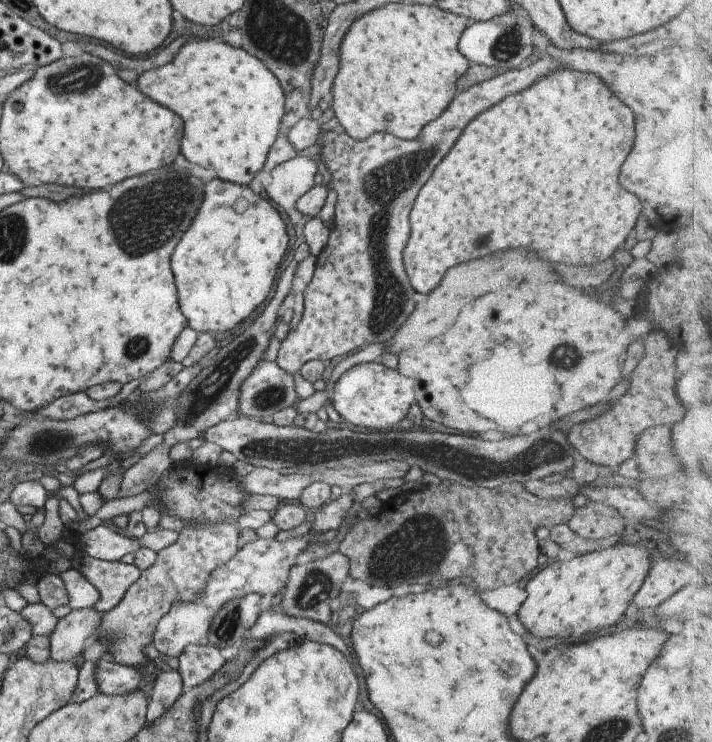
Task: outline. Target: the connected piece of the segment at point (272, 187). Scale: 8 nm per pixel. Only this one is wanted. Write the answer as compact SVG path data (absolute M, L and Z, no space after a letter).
M294 156L291 160L274 166L269 172L269 184L263 195L275 202L290 220L294 227L301 220L301 213L296 211L296 200L313 186L315 164L304 156Z

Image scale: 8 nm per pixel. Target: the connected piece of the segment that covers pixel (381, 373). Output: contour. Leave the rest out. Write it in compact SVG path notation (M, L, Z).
M374 360L349 367L340 374L329 400L343 421L372 431L383 431L405 417L409 405L414 403L414 388L412 378Z

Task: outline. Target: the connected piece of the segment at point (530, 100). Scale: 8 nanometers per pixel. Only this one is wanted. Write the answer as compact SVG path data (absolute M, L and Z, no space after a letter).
M567 68L549 71L533 81L529 88L506 96L495 106L480 112L467 123L457 137L457 142L453 144L453 148L433 169L414 198L408 218L411 236L402 250L402 261L411 288L415 292L430 293L441 282L445 270L451 266L473 260L473 258L481 258L499 250L507 250L507 248L531 248L541 258L563 262L563 264L593 264L614 256L617 248L622 246L625 236L629 234L629 230L633 228L641 210L639 200L627 190L623 190L617 182L619 166L629 154L631 146L633 146L633 114L625 104L621 104L621 100L617 100L607 90L607 86L601 82L601 78L595 76L595 73Z

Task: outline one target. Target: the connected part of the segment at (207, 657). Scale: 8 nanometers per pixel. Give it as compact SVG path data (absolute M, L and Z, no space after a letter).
M211 643L206 645L187 645L178 656L179 676L182 678L182 690L202 685L210 676L219 671L227 662L221 652Z

